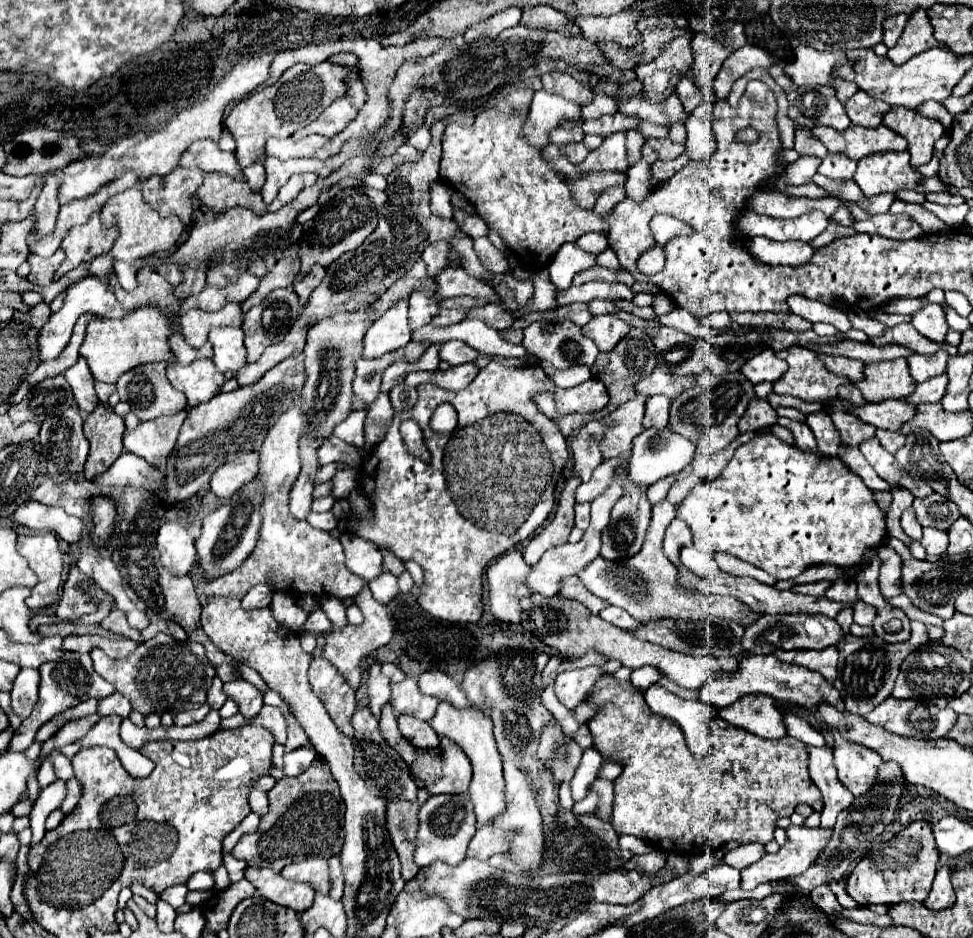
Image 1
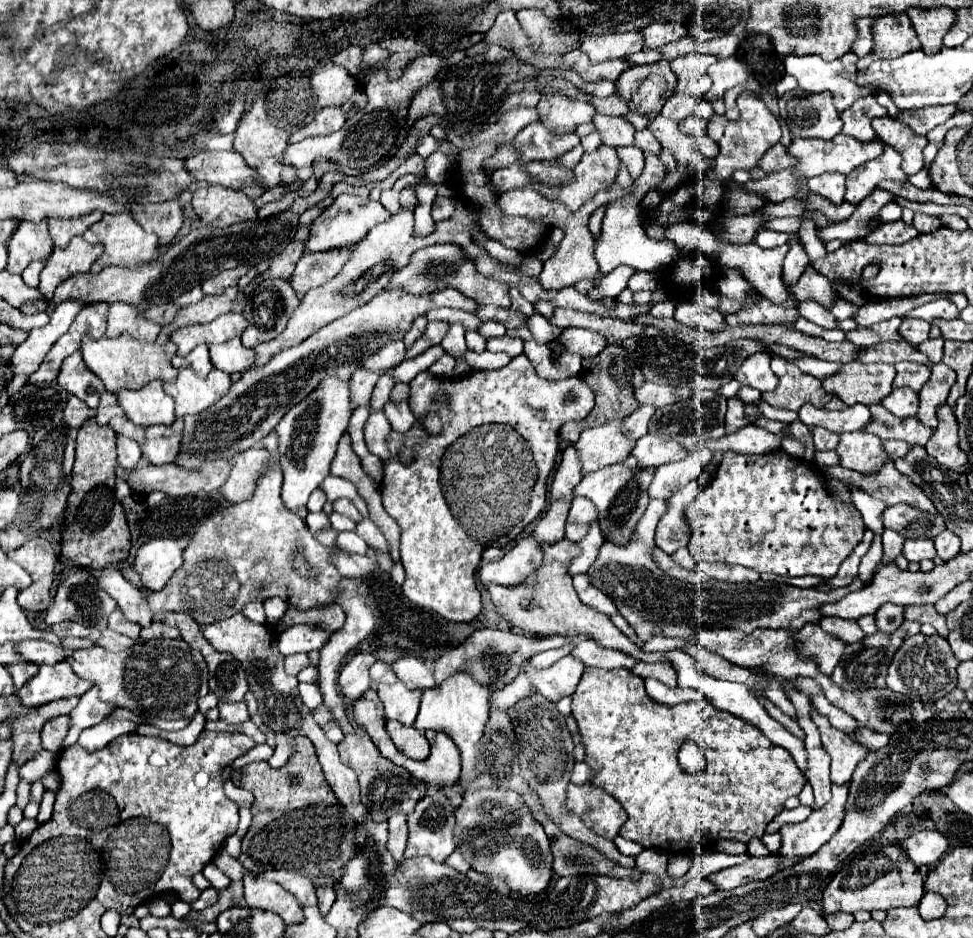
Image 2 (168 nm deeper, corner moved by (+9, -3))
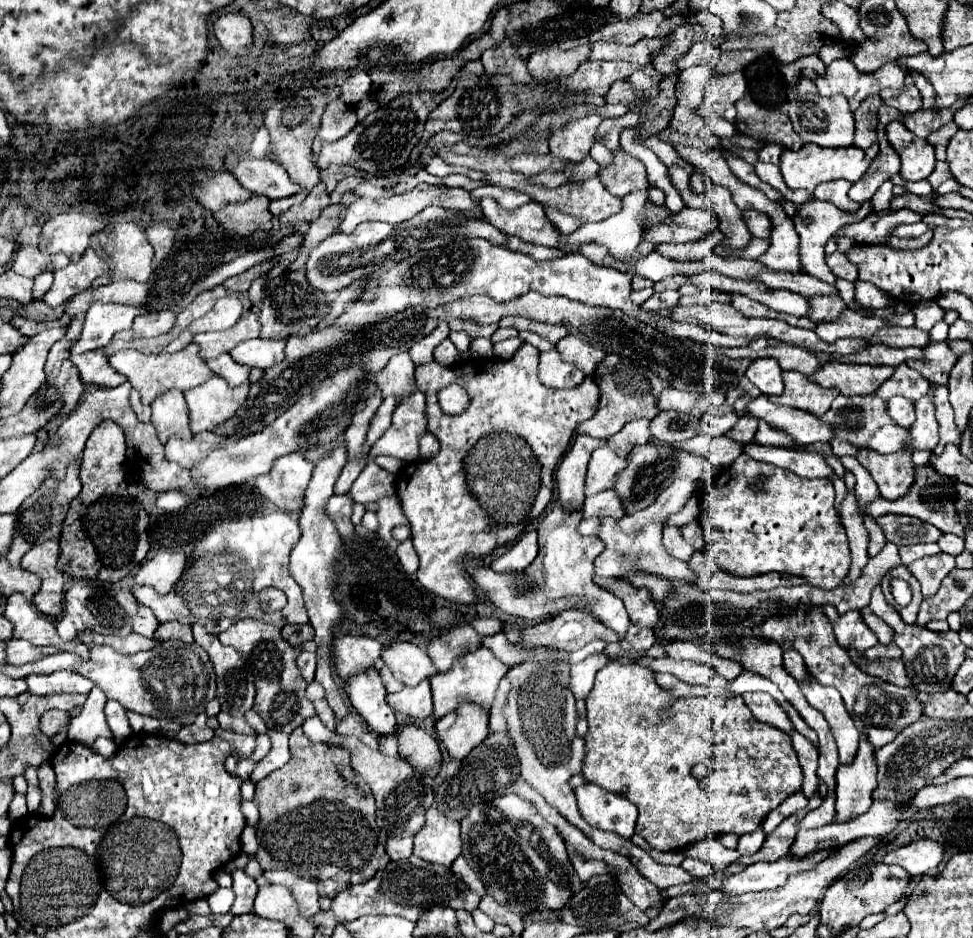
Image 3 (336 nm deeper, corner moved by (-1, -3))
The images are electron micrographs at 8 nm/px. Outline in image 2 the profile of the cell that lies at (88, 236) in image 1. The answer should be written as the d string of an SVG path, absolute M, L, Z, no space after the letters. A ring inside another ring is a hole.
M81 235L73 237L73 241L65 249L55 249L45 269L41 271L39 291L45 301L51 301L53 291L65 279L87 273L91 265L101 257L101 245L89 245Z

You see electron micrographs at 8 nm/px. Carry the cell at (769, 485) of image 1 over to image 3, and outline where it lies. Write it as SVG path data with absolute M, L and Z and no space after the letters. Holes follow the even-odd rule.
M745 453L735 459L731 467L721 471L715 485L705 493L699 524L705 541L704 553L719 565L719 569L731 575L747 577L777 571L799 575L809 585L821 589L835 589L845 579L851 565L849 541L835 509L831 479L805 479L771 463L755 461Z

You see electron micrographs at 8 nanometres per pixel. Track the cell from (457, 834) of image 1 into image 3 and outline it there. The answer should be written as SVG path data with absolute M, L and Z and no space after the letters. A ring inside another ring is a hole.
M429 807L427 821L415 835L413 855L429 863L451 867L451 863L461 855L459 821L451 821L437 807Z

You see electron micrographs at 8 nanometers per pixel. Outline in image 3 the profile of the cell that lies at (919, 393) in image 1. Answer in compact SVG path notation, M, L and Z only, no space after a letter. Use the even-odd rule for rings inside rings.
M891 397L887 401L887 411L889 411L891 419L895 423L899 423L901 427L911 427L911 423L915 421L915 403L911 403L909 399Z

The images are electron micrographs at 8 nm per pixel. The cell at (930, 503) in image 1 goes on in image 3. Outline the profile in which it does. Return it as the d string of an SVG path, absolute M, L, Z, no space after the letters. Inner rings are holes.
M887 513L877 519L881 529L885 531L887 541L895 545L911 545L911 543L931 543L941 539L941 531L937 527L931 527L929 523L923 523L909 515L895 515Z

